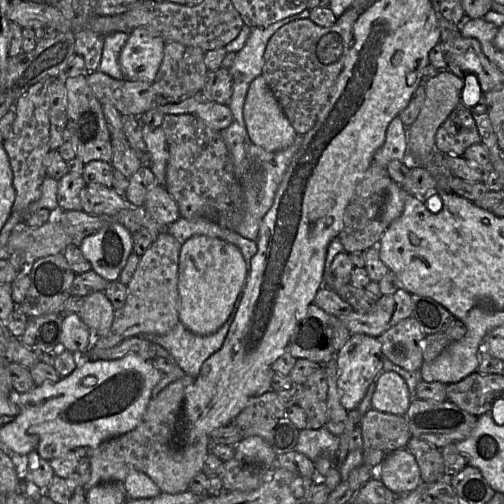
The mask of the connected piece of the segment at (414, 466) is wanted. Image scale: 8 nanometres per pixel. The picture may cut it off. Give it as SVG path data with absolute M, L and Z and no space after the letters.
M406 448L389 453L379 466L377 477L398 496L416 490L423 482L418 463Z

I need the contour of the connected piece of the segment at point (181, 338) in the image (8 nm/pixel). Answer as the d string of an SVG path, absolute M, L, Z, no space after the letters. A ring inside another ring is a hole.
M242 293L239 295L237 299L237 303L234 304L234 308L227 321L214 334L208 336L199 336L191 333L181 323L178 323L174 329L172 329L167 335L164 336L159 336L154 334L140 334L137 336L153 344L162 346L167 351L169 351L169 353L174 358L174 361L176 362L175 368L171 372L167 374L163 374L160 381L153 388L152 397L156 397L166 386L182 378L184 375L189 375L194 379L198 376L204 361L207 360L212 354L217 352L222 347L225 338L227 336L227 333L230 329L230 326L234 321L238 306L240 304L241 297L242 297Z

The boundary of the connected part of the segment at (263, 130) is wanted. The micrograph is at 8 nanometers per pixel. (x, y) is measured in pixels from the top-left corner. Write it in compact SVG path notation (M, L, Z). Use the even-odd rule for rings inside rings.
M262 74L249 86L243 114L248 135L257 146L278 152L293 143L296 132Z

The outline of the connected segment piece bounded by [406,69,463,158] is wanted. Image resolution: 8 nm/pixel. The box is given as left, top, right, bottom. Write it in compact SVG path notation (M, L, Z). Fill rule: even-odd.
M438 71L425 84L425 99L415 122L406 129L408 155L424 158L435 148L435 134L460 101L463 80L449 71Z

